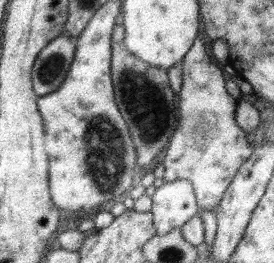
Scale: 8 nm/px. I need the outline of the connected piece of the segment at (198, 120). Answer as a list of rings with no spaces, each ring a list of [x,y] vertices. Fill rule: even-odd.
[[[199,34],[192,43],[190,51],[184,55],[182,64],[182,72],[179,73],[182,86],[181,91],[176,95],[180,97],[177,112],[179,125],[167,144],[166,156],[162,160],[162,165],[165,168],[163,180],[166,182],[178,179],[188,180],[192,183],[199,208],[213,211],[220,204],[233,176],[253,153],[256,146],[253,143],[248,143],[247,132],[236,124],[237,99],[234,99],[226,91],[224,86],[227,75],[222,66],[208,55],[206,44],[199,38]]]

